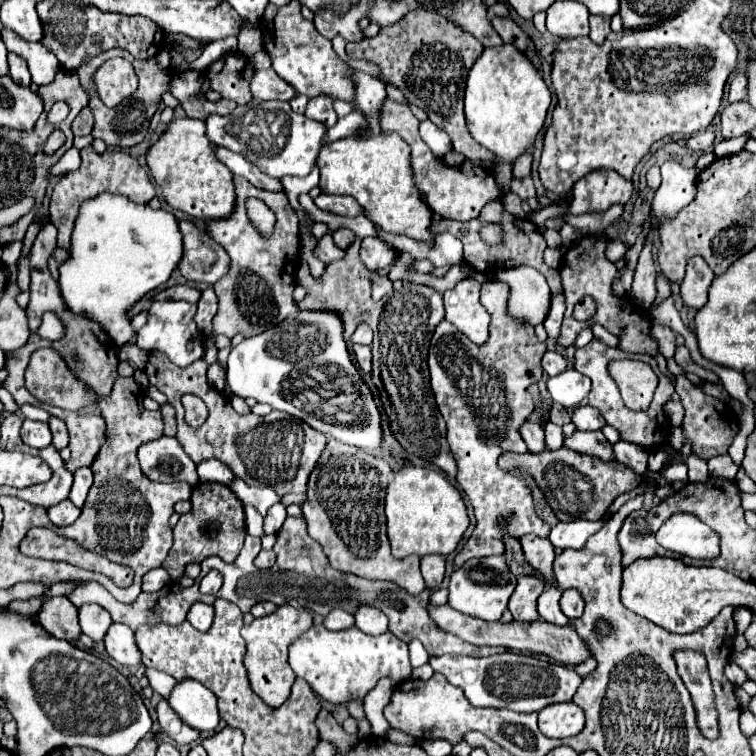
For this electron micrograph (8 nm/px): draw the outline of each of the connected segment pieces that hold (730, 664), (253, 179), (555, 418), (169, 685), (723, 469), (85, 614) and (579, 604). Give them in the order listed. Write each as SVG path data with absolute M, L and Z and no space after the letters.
M732 660L727 661L724 673L728 680L737 686L748 680L746 673Z
M216 147L216 157L220 157L220 161L234 173L240 175L244 179L248 179L252 185L260 187L260 189L268 189L268 191L282 191L282 185L278 179L272 179L264 173L260 173L252 163L248 163L242 155L226 151L226 147Z
M554 403L554 405L552 405L552 411L550 411L550 421L562 427L562 425L570 423L570 415L568 415L568 411L566 411L564 407L560 407L558 403Z
M152 668L146 669L145 676L148 678L151 688L167 700L176 680L172 676Z
M721 455L707 460L708 471L714 477L726 477L726 479L734 479L738 467L730 461L729 455Z
M82 605L80 607L80 627L82 633L94 641L102 641L108 627L112 625L110 613L100 605Z
M566 589L562 593L560 607L568 619L578 619L584 613L584 597L576 589Z

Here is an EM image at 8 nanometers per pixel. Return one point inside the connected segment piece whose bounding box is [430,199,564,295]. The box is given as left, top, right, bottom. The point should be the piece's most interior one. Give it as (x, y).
(523, 245)

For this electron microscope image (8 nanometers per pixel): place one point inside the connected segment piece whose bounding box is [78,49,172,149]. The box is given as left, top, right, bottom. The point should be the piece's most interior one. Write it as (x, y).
(125, 125)

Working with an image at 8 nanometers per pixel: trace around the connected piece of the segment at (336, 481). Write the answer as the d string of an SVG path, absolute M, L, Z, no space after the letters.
M330 439L310 473L308 499L302 505L302 513L310 537L322 545L334 569L372 581L390 581L410 595L418 595L426 589L420 575L420 557L410 555L408 559L394 559L390 553L384 515L388 477L390 467L386 461L376 459L358 447Z

